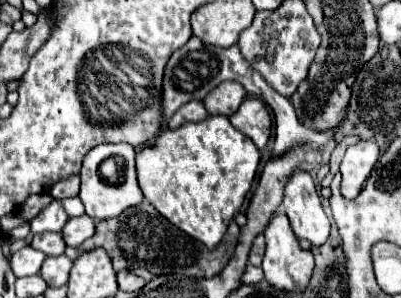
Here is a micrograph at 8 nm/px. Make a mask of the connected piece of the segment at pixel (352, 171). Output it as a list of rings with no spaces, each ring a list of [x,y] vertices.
[[[359,141],[351,145],[341,163],[341,195],[355,199],[359,195],[359,181],[365,181],[379,159],[379,147],[373,141]]]

